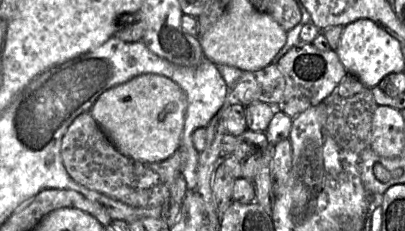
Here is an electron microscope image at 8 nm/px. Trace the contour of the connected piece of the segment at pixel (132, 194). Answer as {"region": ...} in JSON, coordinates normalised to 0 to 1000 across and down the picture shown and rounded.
{"region":[[[222,485],[193,498],[153,597],[151,684],[170,762],[193,797],[272,848],[338,900],[400,896],[422,844],[422,805],[449,758],[449,675],[442,654],[398,701],[346,701],[301,667],[267,602]]]}

